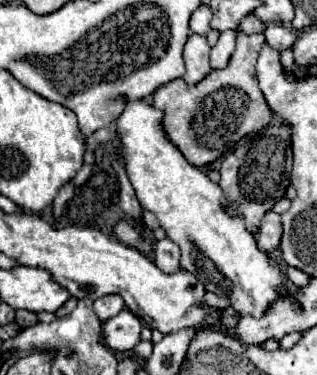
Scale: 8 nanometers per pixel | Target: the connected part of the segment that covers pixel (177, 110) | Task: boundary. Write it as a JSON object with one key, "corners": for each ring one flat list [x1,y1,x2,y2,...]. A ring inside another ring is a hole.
{"corners":[[239,34,237,48,225,70,213,70,211,76,195,86,183,82,183,78,171,80,153,94,153,106,163,112,163,130,167,138,181,150,193,166,207,166,219,156,229,152,243,136,265,128,273,112,259,90,255,64,261,48,265,46,263,34]]}

